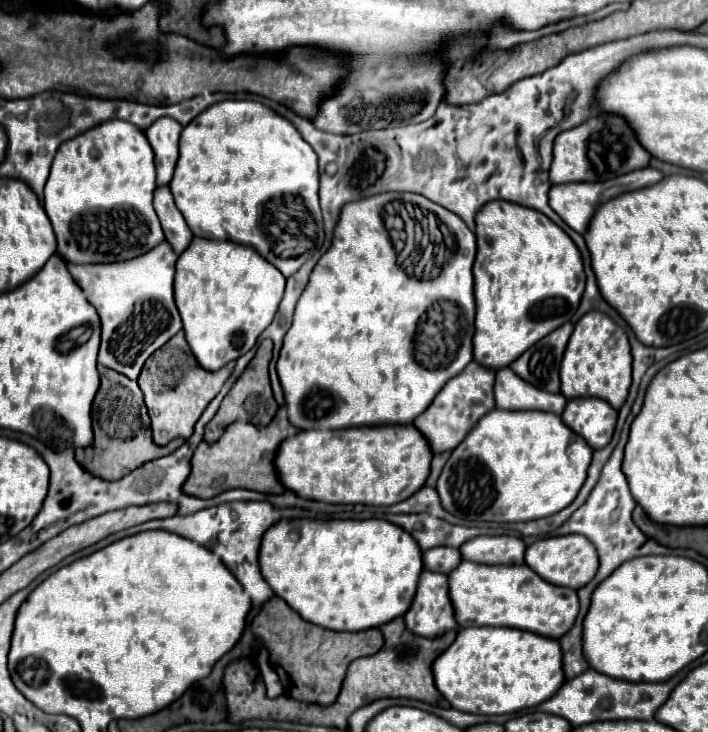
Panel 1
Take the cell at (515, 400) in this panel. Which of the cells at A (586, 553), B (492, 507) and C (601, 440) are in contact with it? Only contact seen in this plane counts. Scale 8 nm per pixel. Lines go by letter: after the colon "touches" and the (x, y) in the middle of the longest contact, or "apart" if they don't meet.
A: apart
B: touches (529, 409)
C: touches (564, 407)

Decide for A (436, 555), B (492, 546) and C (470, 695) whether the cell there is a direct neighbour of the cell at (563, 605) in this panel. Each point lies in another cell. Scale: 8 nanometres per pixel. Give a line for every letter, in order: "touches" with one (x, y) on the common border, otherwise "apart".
A: touches (454, 568)
B: touches (491, 564)
C: touches (512, 627)

